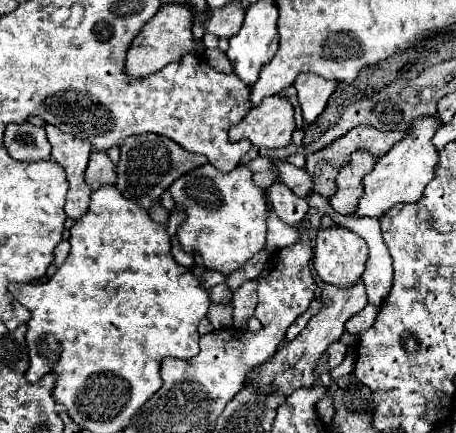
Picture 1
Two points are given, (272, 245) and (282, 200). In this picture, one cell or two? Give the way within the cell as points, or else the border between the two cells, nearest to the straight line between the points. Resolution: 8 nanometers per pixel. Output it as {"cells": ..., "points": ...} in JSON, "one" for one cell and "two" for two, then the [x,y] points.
{"cells":"two","points":[[268,199],[271,201],[276,215],[286,225],[300,228]]}

